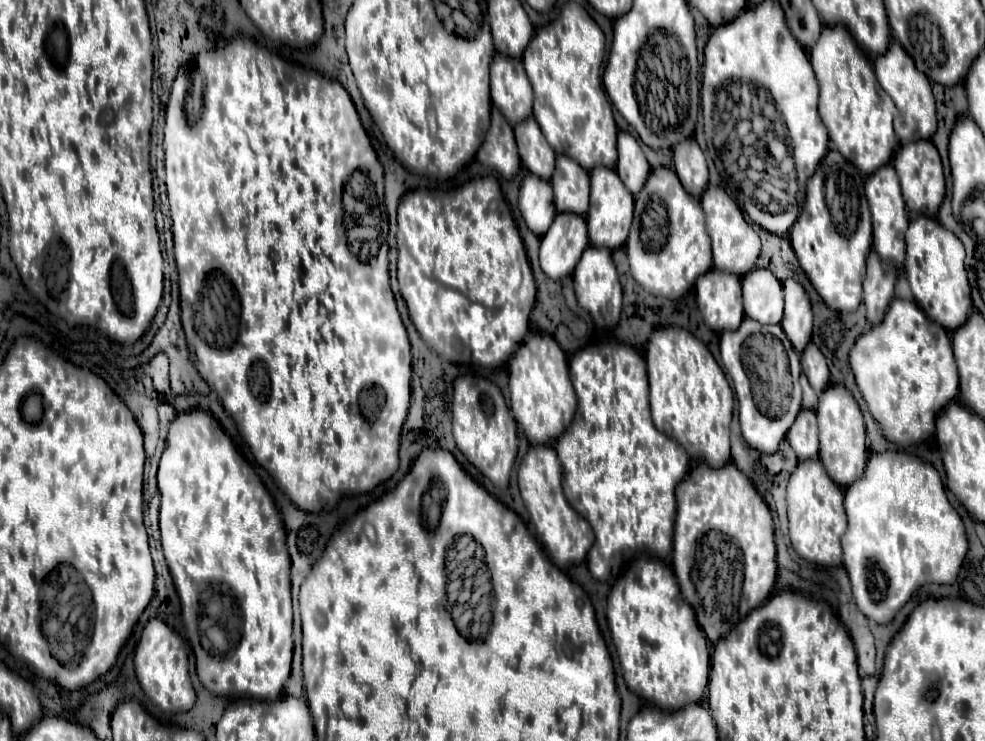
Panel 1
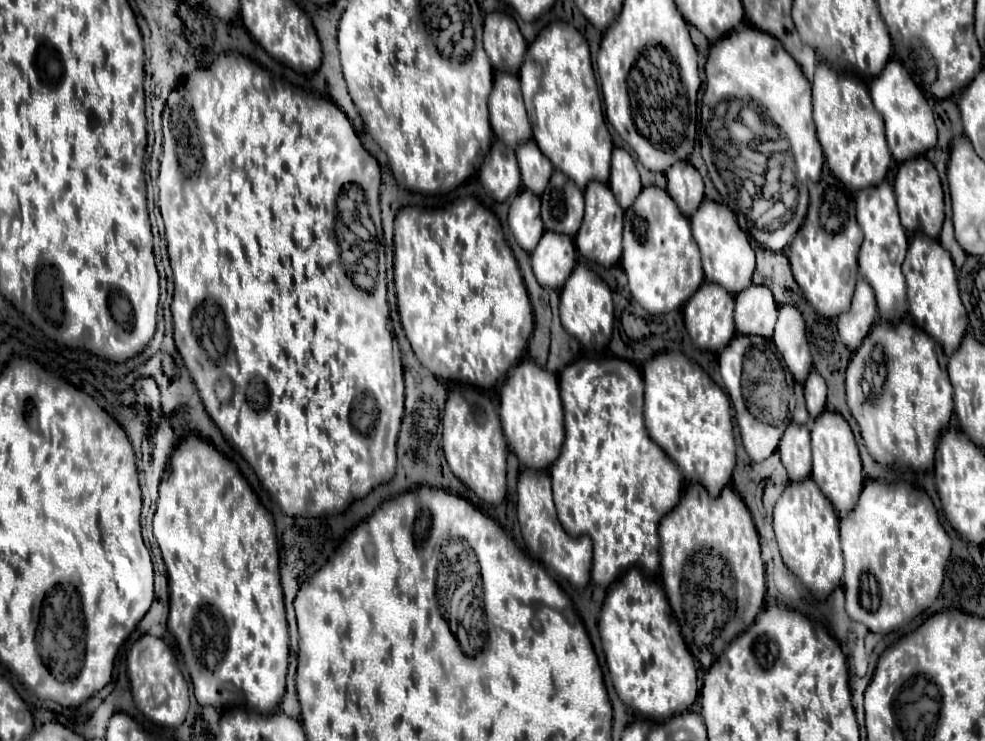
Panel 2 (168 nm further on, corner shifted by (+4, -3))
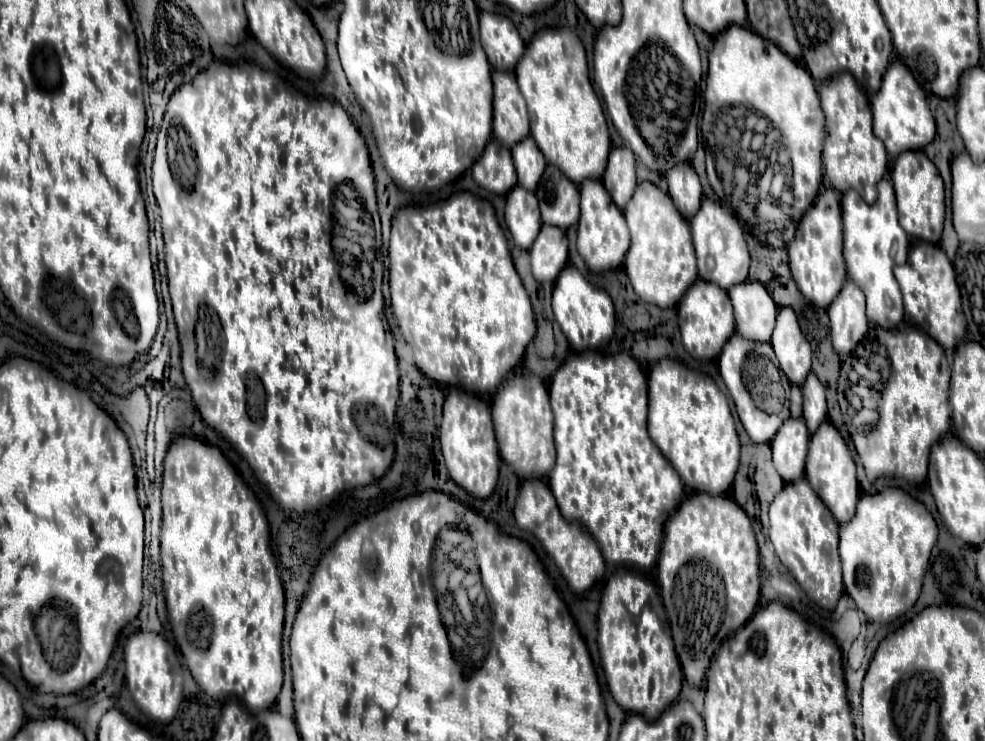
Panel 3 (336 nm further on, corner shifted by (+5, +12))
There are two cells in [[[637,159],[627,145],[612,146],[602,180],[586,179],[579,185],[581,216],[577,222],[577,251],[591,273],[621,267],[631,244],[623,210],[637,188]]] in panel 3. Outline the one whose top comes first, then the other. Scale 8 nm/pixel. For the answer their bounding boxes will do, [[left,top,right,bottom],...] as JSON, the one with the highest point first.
[[602,145,637,210],[577,179,631,273]]

